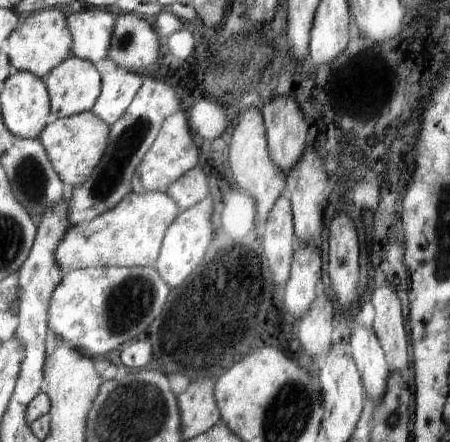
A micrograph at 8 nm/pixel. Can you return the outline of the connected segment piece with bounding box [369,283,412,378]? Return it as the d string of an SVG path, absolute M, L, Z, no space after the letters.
M386 283L374 286L369 299L375 310L373 331L382 345L389 370L398 370L408 378L412 372L408 372L408 336L404 330L401 300Z

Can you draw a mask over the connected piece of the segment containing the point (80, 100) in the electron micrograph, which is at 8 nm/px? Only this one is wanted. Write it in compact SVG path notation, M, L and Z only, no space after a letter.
M72 54L46 77L46 86L52 99L52 112L55 118L73 117L75 114L93 109L96 98L100 96L100 74L88 59L80 60Z

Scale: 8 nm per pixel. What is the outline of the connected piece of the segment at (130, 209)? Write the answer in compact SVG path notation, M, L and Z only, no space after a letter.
M130 192L112 210L102 213L88 224L70 226L69 233L57 248L57 261L64 273L88 267L150 267L156 264L166 229L180 214L178 206L166 192L147 192L137 195Z

